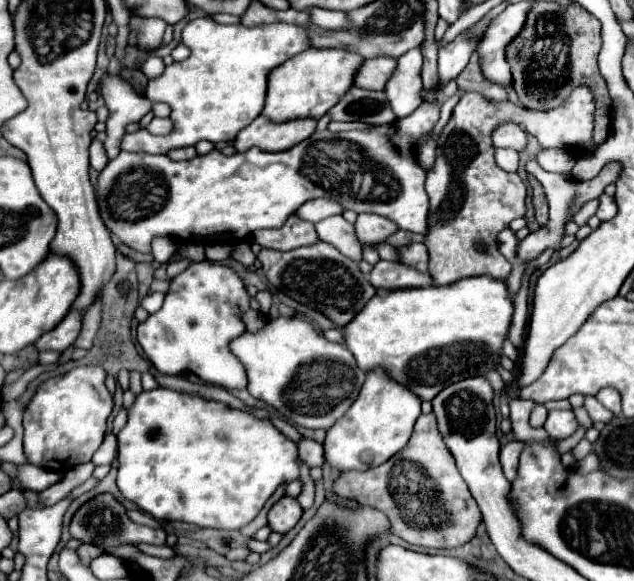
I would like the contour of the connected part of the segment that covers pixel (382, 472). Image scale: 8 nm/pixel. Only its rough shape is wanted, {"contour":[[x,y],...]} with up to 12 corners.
{"contour":[[433,413],[405,449],[335,495],[385,513],[393,535],[465,545],[481,519]]}

